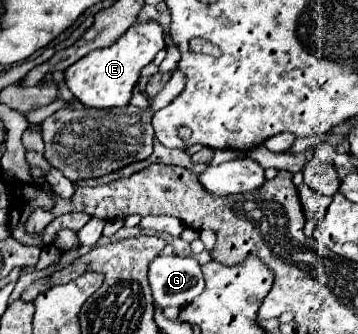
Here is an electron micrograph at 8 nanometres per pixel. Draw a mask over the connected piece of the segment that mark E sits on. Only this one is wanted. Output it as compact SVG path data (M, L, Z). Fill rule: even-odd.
M136 22L128 28L124 36L116 40L116 44L108 48L94 50L80 58L76 64L66 68L64 82L74 98L86 108L114 108L126 106L132 98L132 90L140 78L140 70L154 60L154 56L164 48L162 26L158 22Z

